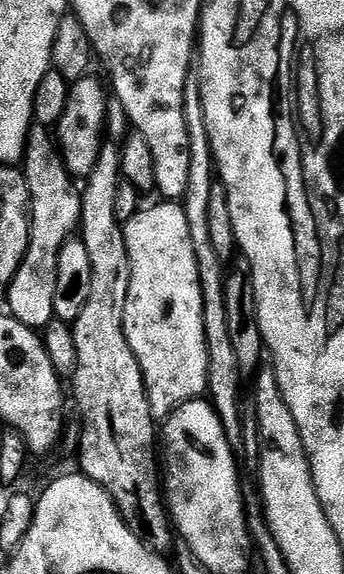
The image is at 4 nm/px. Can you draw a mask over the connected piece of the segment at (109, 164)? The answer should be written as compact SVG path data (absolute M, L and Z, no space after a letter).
M112 147L105 148L104 152L100 155L100 161L96 165L96 170L94 170L86 179L85 185L88 186L83 186L82 189L80 229L82 230L82 240L86 247L86 252L90 254L90 271L92 272L92 278L90 279L90 299L86 303L86 307L82 307L82 315L78 315L78 319L72 325L72 330L74 331L74 343L78 346L78 367L76 368L75 375L70 379L70 393L71 396L72 393L76 396L76 409L80 412L80 465L78 465L78 469L84 476L90 478L93 483L101 485L101 487L112 496L112 502L115 503L116 509L120 513L120 518L128 524L130 531L134 531L134 535L138 535L140 542L142 542L143 545L147 545L149 549L156 553L164 555L168 548L170 548L169 550L173 548L172 537L174 541L174 533L170 528L170 518L166 508L166 502L162 496L162 469L158 464L158 425L152 416L152 404L148 402L140 364L134 355L134 351L130 351L130 343L124 334L126 299L128 298L128 292L130 291L130 255L128 254L126 239L124 238L124 226L114 211L116 192L120 189L122 184L120 159L121 154L117 152L117 150L115 153L115 151L112 150Z

